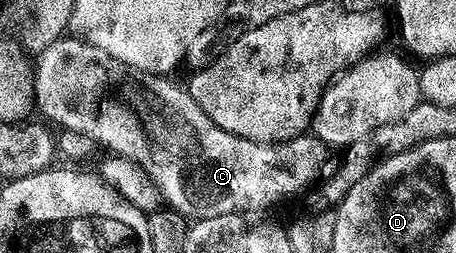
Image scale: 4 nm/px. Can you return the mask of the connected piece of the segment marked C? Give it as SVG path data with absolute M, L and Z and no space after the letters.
M74 35L64 36L45 47L45 51L38 53L37 61L39 65L34 66L34 74L38 112L43 112L48 122L56 121L60 130L81 131L89 135L96 146L108 145L112 154L140 165L154 179L166 204L188 219L200 221L230 213L248 215L278 201L287 201L305 192L318 179L327 161L329 146L314 135L295 137L274 145L241 139L241 135L217 127L184 86L182 89L174 85L166 76L151 75L146 78L146 89L139 82L140 74L121 63L121 59L113 59L113 55L101 51L101 47L93 47Z

